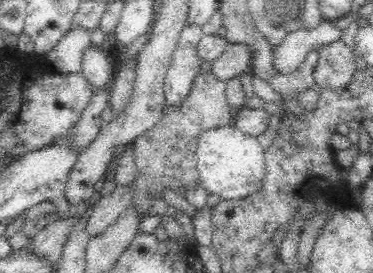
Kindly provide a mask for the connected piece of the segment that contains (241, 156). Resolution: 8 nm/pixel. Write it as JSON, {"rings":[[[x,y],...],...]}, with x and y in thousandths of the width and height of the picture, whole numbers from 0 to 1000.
{"rings":[[[625,454],[544,480],[534,498],[523,560],[534,670],[544,678],[563,711],[576,707],[576,714],[587,714],[592,733],[649,733],[670,707],[692,703],[700,692],[713,641],[708,549],[686,502],[651,487]]]}

